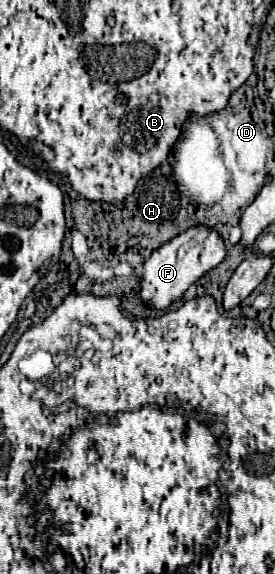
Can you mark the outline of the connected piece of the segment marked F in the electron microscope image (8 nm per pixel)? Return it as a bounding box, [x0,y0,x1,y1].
[139,226,225,310]

